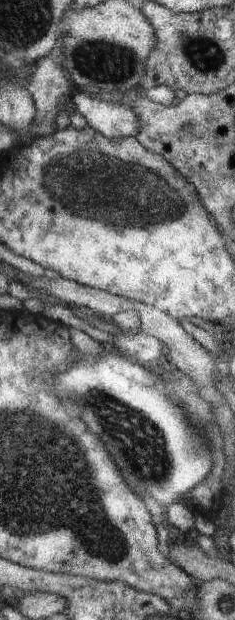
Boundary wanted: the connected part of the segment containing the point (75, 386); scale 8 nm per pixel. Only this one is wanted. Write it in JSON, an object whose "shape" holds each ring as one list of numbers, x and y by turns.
{"shape":[[104,349,102,356,97,359,83,353,78,353,78,356,79,359,73,363,73,367,61,371,53,379,55,395,59,395,59,399,71,399,73,395,73,399,81,401,81,415,85,425,107,445,107,451,115,459,117,467,121,467,123,461,125,483,146,502,155,523,163,517,162,511,173,507,174,503,181,503,190,508,189,493,193,491,193,487,205,481,215,461,215,457,211,455,215,445,211,443,205,423,203,421,193,423,195,421,193,415,189,415,189,411,185,411,185,407,175,403,173,395,169,395,165,381,157,377,158,375,146,371,141,363,137,364,111,349,106,351]]}

